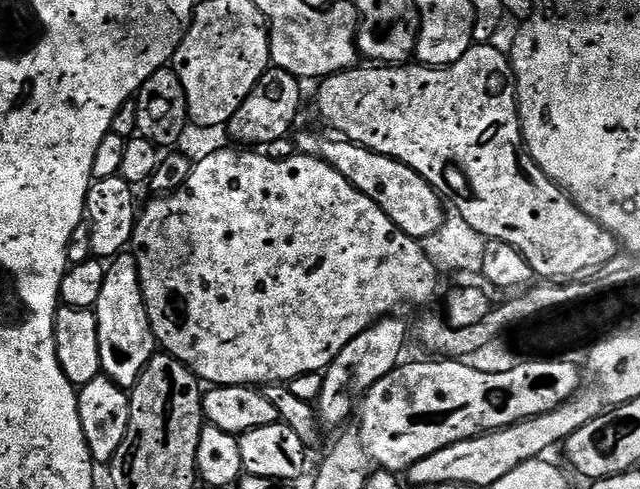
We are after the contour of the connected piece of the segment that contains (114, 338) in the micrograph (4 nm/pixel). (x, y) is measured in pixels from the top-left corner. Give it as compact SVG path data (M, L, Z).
M124 251L107 265L105 284L95 304L97 343L101 347L101 373L125 390L132 390L157 352L155 333L151 330L145 299L141 291L135 255Z

